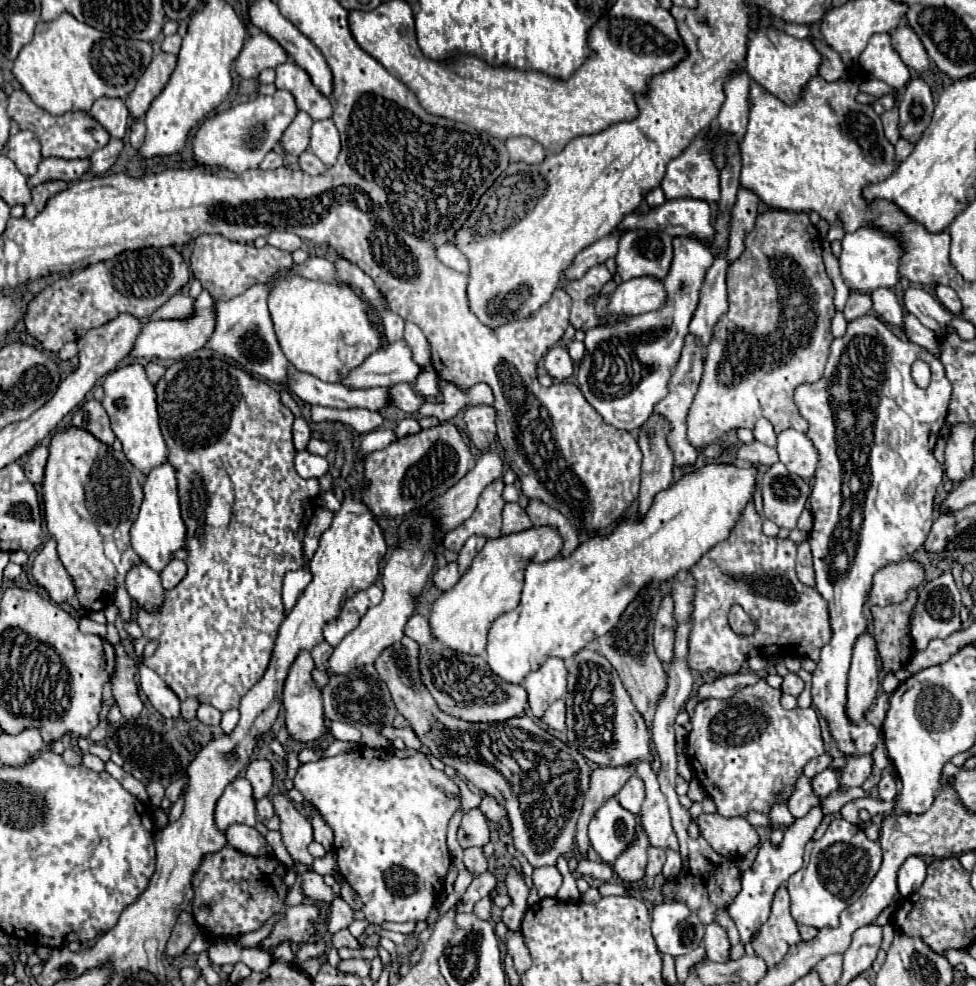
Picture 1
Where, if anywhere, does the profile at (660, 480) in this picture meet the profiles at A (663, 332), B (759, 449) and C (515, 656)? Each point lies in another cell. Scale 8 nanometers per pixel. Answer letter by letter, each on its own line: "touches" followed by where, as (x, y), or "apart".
A: touches (644, 422)
B: apart
C: touches (653, 501)

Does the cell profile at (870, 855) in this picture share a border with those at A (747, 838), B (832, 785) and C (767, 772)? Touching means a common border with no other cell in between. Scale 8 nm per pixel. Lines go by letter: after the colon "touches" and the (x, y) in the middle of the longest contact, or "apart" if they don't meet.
A: apart
B: apart
C: apart

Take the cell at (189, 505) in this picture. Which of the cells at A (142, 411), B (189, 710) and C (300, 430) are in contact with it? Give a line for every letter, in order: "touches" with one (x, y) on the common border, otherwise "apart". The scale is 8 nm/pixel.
A: touches (159, 424)
B: touches (192, 696)
C: touches (291, 435)

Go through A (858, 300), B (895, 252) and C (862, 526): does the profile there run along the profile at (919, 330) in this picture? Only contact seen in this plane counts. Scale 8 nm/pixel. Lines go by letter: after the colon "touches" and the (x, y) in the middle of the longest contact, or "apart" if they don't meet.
A: apart
B: apart
C: touches (922, 347)

